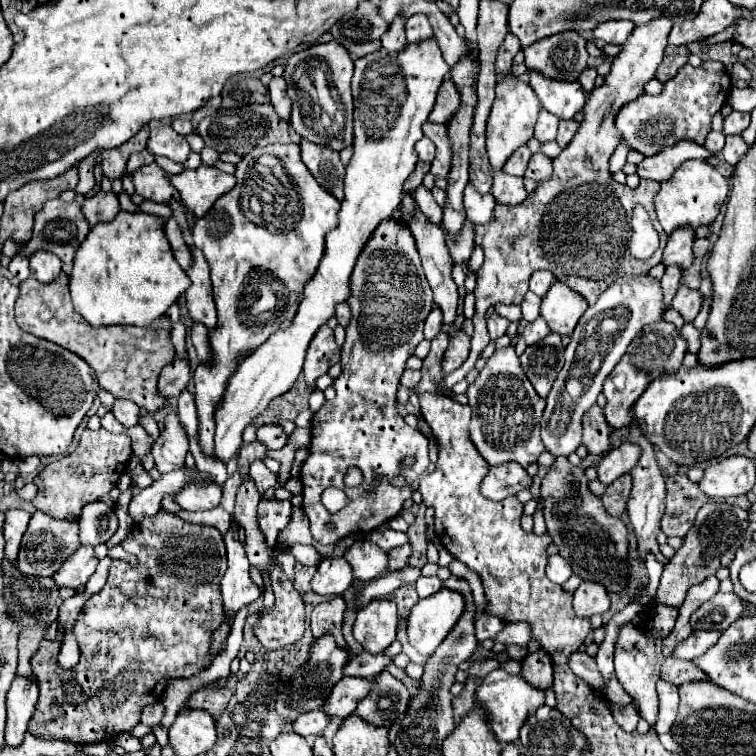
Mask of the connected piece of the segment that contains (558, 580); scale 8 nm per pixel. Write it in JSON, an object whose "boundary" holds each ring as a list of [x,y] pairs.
{"boundary":[[[559,554],[557,556],[549,556],[549,564],[547,564],[547,578],[555,584],[563,584],[569,580],[571,576],[571,566],[567,560],[563,560]]]}

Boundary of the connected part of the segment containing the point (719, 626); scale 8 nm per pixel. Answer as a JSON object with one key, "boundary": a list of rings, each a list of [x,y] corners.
{"boundary":[[[717,592],[699,610],[691,614],[693,630],[725,630],[731,622],[741,618],[745,606],[737,594]]]}

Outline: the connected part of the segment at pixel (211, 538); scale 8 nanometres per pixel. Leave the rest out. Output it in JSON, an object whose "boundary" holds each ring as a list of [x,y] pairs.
{"boundary":[[[161,510],[159,514],[155,514],[155,518],[145,518],[143,522],[135,524],[131,528],[131,532],[127,534],[127,538],[121,542],[123,550],[135,554],[139,558],[139,566],[137,568],[131,568],[129,564],[125,564],[123,560],[113,560],[111,562],[111,570],[109,570],[109,578],[105,582],[105,586],[101,588],[101,592],[93,594],[85,606],[81,608],[79,616],[77,616],[77,622],[73,626],[73,634],[77,638],[77,644],[79,644],[79,662],[75,668],[71,670],[59,670],[59,664],[57,664],[57,656],[59,656],[59,648],[63,646],[63,642],[51,642],[51,640],[43,640],[39,650],[33,654],[31,658],[31,668],[33,672],[37,674],[39,678],[39,702],[37,702],[37,708],[35,708],[35,714],[29,722],[29,732],[41,740],[69,740],[73,744],[97,744],[97,742],[111,742],[119,732],[127,732],[131,728],[137,726],[139,722],[139,716],[141,716],[141,710],[147,706],[147,704],[153,704],[161,698],[165,686],[169,680],[173,678],[189,678],[189,676],[195,676],[199,674],[201,670],[209,668],[211,666],[211,656],[209,656],[209,648],[211,648],[211,634],[213,630],[223,622],[223,600],[221,600],[221,590],[219,590],[219,582],[223,578],[223,572],[227,568],[227,556],[225,556],[225,544],[223,544],[223,536],[219,530],[211,528],[211,526],[205,526],[205,524],[187,524],[183,522],[181,518]]]}

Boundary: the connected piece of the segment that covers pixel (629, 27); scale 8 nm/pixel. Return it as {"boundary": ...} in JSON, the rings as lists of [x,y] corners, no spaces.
{"boundary":[[[607,20],[595,26],[593,36],[597,40],[603,40],[605,44],[623,44],[631,36],[633,28],[635,24],[631,20]]]}

